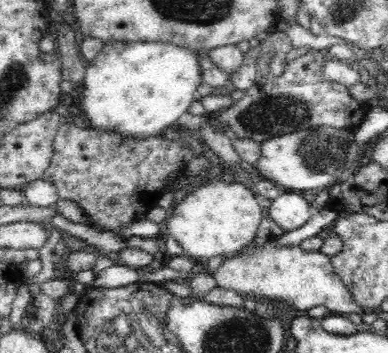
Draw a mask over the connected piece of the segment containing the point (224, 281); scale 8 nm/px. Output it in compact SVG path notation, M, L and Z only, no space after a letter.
M267 241L247 249L245 253L223 259L213 273L217 282L215 287L236 291L250 301L269 297L269 300L290 302L296 310L325 306L330 313L362 315L367 310L353 300L349 289L334 272L331 258L320 251L305 251L299 244L275 245Z

